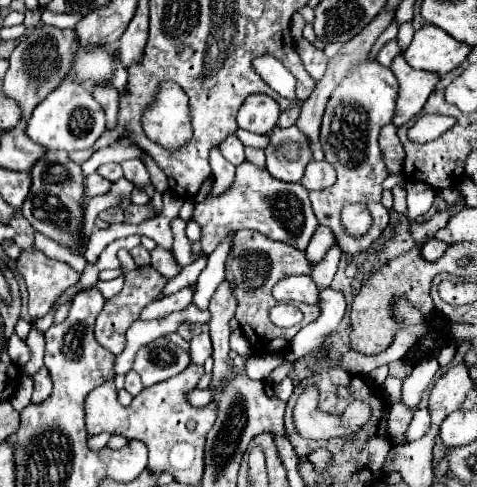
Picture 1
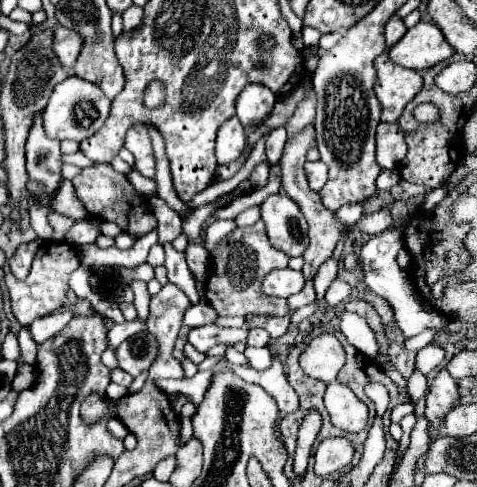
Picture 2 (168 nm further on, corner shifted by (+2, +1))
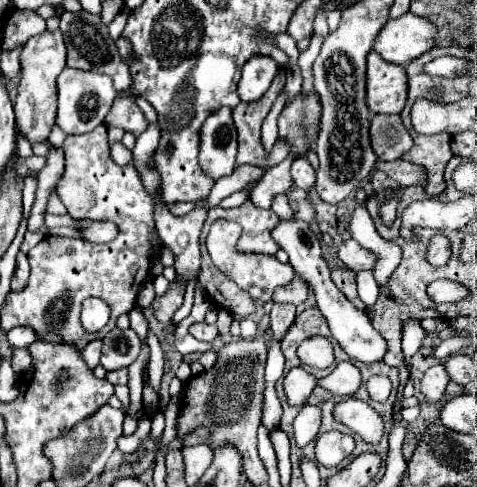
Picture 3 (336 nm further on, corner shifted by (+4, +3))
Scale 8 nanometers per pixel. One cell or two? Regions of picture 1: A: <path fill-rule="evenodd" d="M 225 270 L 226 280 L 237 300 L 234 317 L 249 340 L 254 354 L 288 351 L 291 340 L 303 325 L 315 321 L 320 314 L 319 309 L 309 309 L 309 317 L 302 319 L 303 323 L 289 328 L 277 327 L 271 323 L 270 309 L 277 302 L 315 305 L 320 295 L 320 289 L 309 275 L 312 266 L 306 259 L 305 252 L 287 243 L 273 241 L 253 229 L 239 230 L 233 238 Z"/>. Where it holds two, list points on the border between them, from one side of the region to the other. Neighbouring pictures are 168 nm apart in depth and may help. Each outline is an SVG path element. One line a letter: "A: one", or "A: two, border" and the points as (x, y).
A: two, border (308, 275), (298, 273), (284, 276), (271, 289), (271, 294), (277, 301)

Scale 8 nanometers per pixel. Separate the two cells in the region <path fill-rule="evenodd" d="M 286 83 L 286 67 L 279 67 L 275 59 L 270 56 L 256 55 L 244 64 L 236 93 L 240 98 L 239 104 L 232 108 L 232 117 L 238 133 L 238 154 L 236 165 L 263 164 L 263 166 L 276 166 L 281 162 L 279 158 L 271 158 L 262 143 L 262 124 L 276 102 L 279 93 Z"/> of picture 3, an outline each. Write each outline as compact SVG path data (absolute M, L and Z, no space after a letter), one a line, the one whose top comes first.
M256 55L247 60L242 68L236 91L240 101L253 102L259 99L267 92L279 70L276 60L270 56Z
M280 67L265 94L253 102L240 101L232 108L232 117L238 133L236 165L263 164L276 166L279 158L271 158L262 143L262 124L286 83L286 67Z

